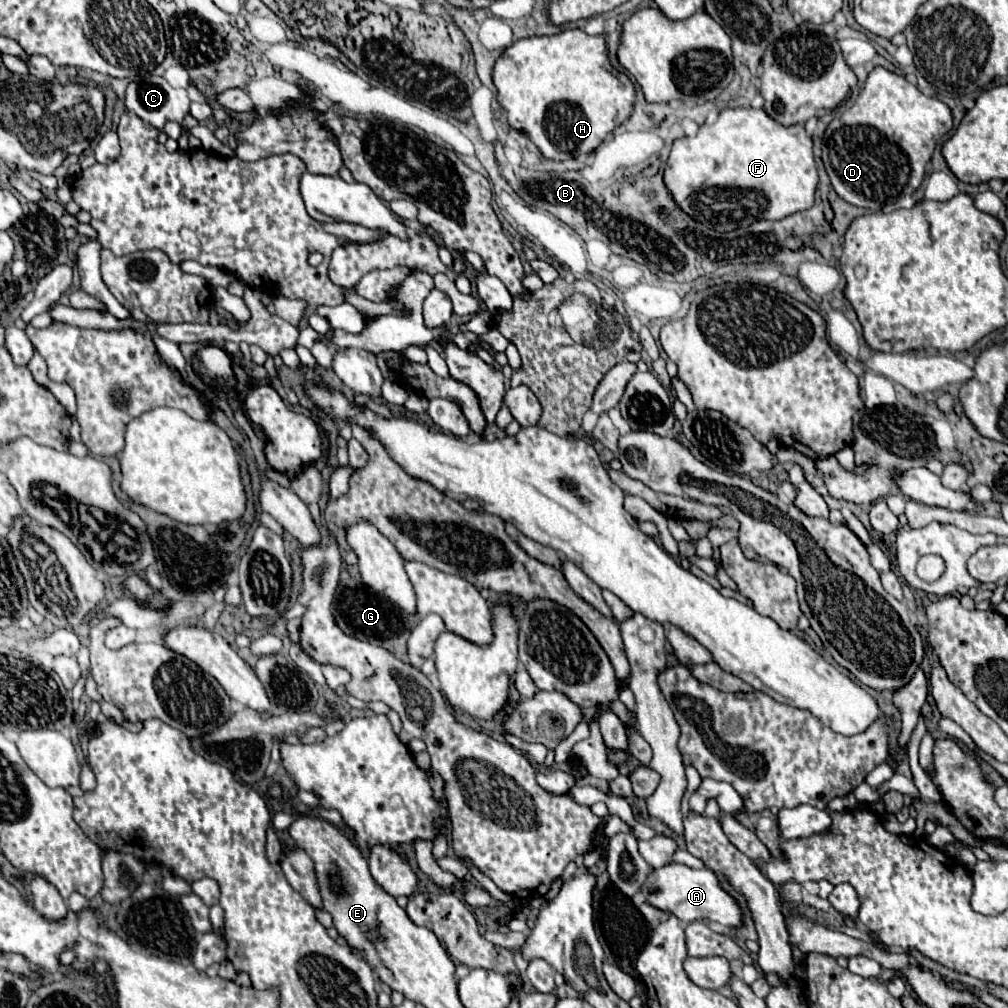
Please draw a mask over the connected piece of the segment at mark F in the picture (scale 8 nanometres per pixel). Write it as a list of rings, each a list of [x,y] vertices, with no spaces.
[[[727,108],[719,114],[717,122],[703,124],[695,138],[677,138],[665,168],[665,186],[673,202],[687,216],[717,232],[733,232],[759,220],[781,220],[811,208],[817,180],[813,142],[803,126],[797,124],[785,128],[775,124],[763,110],[753,108]]]

